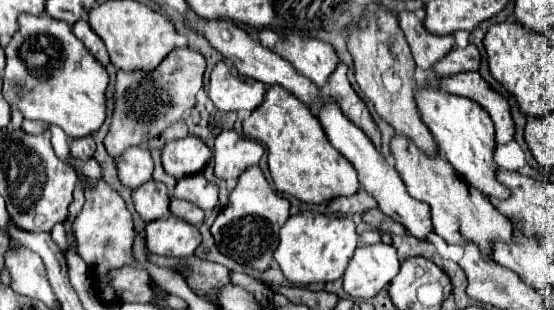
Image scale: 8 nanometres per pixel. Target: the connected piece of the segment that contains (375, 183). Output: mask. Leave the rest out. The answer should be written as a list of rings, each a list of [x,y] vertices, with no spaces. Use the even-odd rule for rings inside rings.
[[[338,105],[332,107],[332,111],[324,111],[324,115],[318,115],[318,119],[320,119],[332,147],[338,149],[356,167],[362,189],[368,191],[372,197],[376,197],[378,209],[384,215],[388,215],[390,219],[402,223],[408,229],[408,233],[414,235],[416,239],[428,239],[428,235],[434,231],[432,219],[430,219],[430,207],[408,195],[408,191],[404,187],[404,181],[400,179],[396,169],[392,165],[388,165],[386,159],[376,151],[376,147],[372,147],[372,141],[360,129],[356,129],[356,125],[352,121],[348,121],[344,117],[344,113],[340,111]]]

